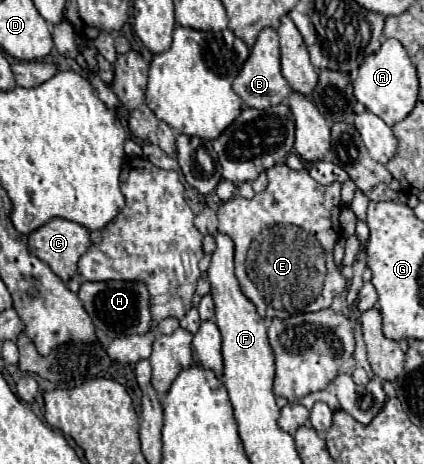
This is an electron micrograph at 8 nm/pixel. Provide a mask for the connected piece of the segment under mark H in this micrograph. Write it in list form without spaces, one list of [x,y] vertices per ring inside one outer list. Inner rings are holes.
[[[85,281],[77,295],[83,301],[85,311],[93,319],[93,325],[109,339],[145,335],[153,329],[151,295],[147,291],[147,285],[141,281]]]

